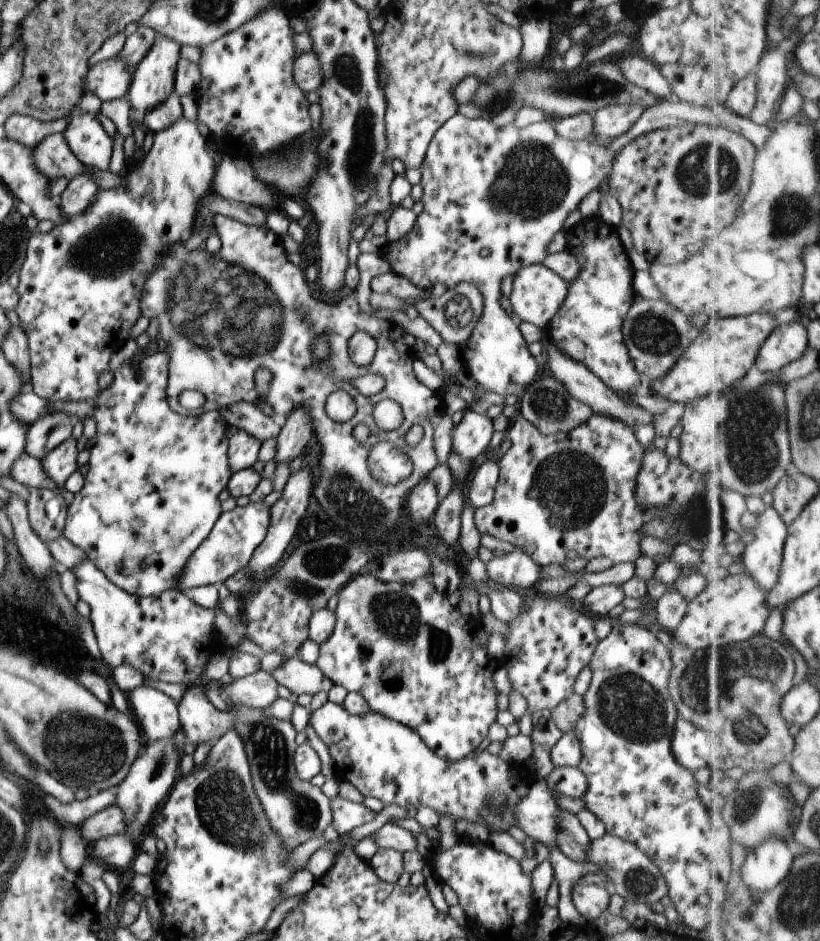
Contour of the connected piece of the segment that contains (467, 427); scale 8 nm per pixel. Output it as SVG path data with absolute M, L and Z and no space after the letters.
M472 410L466 411L458 427L453 430L452 449L461 456L462 460L472 462L475 458L478 458L482 452L487 451L492 436L494 436L494 429L491 418Z

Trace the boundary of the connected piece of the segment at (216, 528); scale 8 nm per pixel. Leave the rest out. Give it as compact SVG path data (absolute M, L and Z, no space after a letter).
M262 500L222 512L212 527L208 538L190 555L188 563L177 576L179 589L185 591L204 585L220 586L232 578L238 570L249 565L250 557L264 540L269 527L269 508Z

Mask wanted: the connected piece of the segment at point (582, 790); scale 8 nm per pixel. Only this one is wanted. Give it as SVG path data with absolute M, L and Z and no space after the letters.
M554 767L544 781L552 790L572 798L582 799L588 788L586 775L580 767Z

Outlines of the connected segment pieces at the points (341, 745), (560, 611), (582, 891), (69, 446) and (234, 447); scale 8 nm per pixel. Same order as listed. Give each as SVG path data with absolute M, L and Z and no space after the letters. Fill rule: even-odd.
M326 701L321 707L318 707L314 712L312 712L310 723L316 731L316 734L318 734L318 736L324 741L324 744L326 744L329 753L334 759L336 766L336 778L340 781L350 782L350 784L352 784L356 790L360 791L363 796L373 796L374 798L378 798L378 800L383 802L385 806L398 805L405 809L410 808L410 806L414 806L414 808L417 809L420 807L430 807L439 813L440 817L452 816L452 818L455 818L456 820L462 818L462 820L468 820L468 822L476 822L476 824L485 826L489 830L492 841L495 842L497 842L500 834L508 833L510 826L517 826L515 809L520 804L520 801L529 793L529 788L531 786L531 784L528 784L528 780L526 780L526 784L520 781L520 763L505 761L500 755L490 754L490 751L485 749L480 753L476 753L476 751L471 752L470 756L457 760L456 763L448 764L444 759L435 755L434 752L426 746L426 743L422 740L422 738L420 738L420 735L413 728L396 722L396 720L386 718L380 713L374 713L372 710L361 715L353 715L350 714L342 705L337 705L336 703L332 703L330 701ZM495 795L503 795L505 797L505 803L501 807L496 808L491 805L492 799Z
M531 590L523 591L523 596L525 600L523 612L508 624L510 632L505 636L506 652L503 662L513 688L526 699L527 711L517 723L519 732L530 737L533 729L531 718L534 712L542 709L551 711L561 700L568 698L574 692L574 680L591 661L599 641L594 631L596 619L588 616L578 603L560 596L548 597Z
M603 884L578 886L573 888L571 894L576 910L588 923L592 923L602 912L606 912L606 909L609 908L611 897Z
M70 437L56 448L49 450L45 456L45 460L41 460L46 476L58 488L61 486L64 487L66 480L72 476L72 473L79 470L79 466L76 463L78 453L76 439Z
M240 430L229 438L227 455L232 475L254 466L254 462L259 460L258 453L261 444L259 440L256 440L256 437Z

